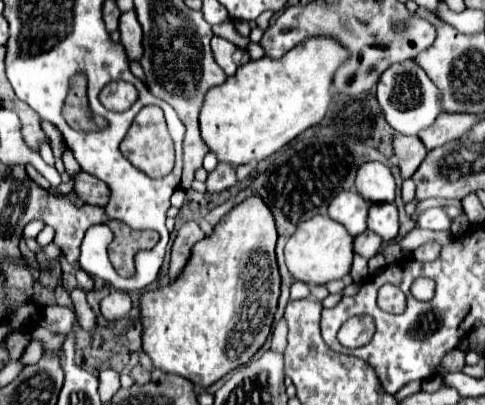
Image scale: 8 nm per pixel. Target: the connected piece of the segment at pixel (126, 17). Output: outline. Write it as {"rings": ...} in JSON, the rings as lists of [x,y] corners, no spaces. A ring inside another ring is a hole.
{"rings":[[[124,12],[120,16],[120,44],[124,46],[130,60],[140,60],[142,56],[142,28],[136,20],[136,12]]]}

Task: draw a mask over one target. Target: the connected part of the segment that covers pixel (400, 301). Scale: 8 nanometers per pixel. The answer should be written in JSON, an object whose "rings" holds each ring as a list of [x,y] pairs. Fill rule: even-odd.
{"rings":[[[384,284],[384,286],[378,290],[378,306],[380,306],[382,310],[386,310],[386,312],[400,314],[400,312],[404,312],[406,298],[404,298],[404,294],[398,290],[398,286]]]}

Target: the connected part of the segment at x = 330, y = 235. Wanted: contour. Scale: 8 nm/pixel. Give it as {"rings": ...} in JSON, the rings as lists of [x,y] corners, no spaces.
{"rings":[[[314,216],[310,220],[302,220],[296,226],[296,232],[290,236],[284,248],[286,266],[294,280],[306,284],[328,284],[330,280],[340,280],[350,274],[352,268],[352,236],[332,218]]]}

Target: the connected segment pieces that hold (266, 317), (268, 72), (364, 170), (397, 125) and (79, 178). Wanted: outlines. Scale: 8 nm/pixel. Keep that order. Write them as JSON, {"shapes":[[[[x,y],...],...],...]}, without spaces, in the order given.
{"shapes":[[[[250,196],[234,206],[198,246],[182,274],[164,288],[146,290],[140,298],[142,350],[150,356],[154,368],[168,374],[180,374],[196,386],[210,386],[226,372],[246,364],[266,342],[280,296],[280,274],[276,266],[276,224],[262,198]]],[[[310,38],[278,60],[264,56],[246,62],[222,86],[208,90],[200,112],[204,144],[216,154],[218,162],[232,166],[272,156],[324,118],[332,100],[332,74],[346,58],[348,52],[334,38]]],[[[366,162],[356,174],[356,192],[366,198],[366,202],[394,202],[396,184],[390,168],[382,162]]],[[[414,60],[392,64],[380,76],[376,98],[378,98],[378,104],[382,108],[386,122],[396,132],[406,134],[406,136],[418,134],[420,130],[428,128],[440,114],[440,90],[434,86],[434,82],[426,76],[426,72]]],[[[82,170],[74,176],[74,192],[84,204],[90,202],[94,206],[106,206],[108,196],[110,196],[110,190],[102,180],[98,180]]]]}

